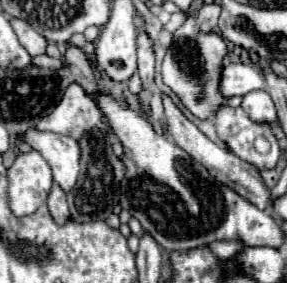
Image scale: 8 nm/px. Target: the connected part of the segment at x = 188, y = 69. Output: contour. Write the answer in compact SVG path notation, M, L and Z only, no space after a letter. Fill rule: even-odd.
M187 19L183 27L173 35L173 45L163 61L163 81L179 95L183 105L199 119L207 119L225 99L219 91L219 75L223 67L223 57L227 55L227 45L217 33L201 33L195 27L195 19Z

